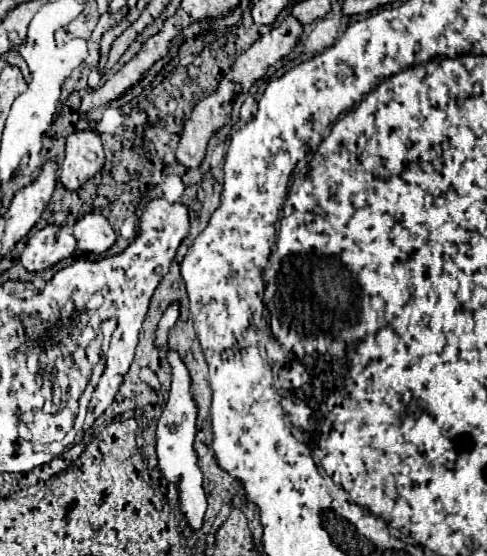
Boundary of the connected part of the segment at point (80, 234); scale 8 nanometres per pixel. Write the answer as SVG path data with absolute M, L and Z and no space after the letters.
M88 212L74 222L74 238L80 250L100 254L114 244L116 234L110 222L100 212Z

